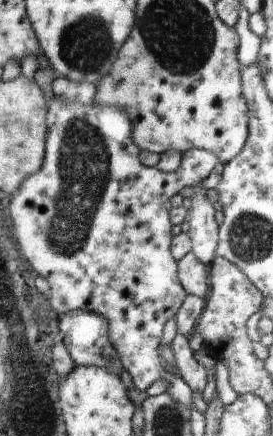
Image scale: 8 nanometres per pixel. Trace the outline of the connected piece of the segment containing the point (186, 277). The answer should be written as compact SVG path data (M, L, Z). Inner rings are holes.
M190 250L180 261L177 261L178 281L187 294L195 295L202 300L208 297L208 271Z

